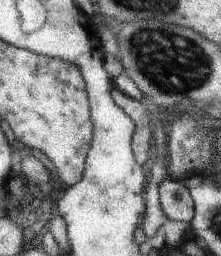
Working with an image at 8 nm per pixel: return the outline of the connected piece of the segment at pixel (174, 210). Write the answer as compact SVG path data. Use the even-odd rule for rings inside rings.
M166 178L160 182L160 204L166 217L170 220L190 223L194 216L193 201L180 180Z

